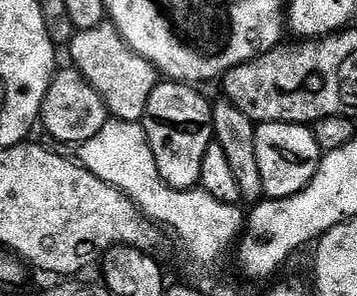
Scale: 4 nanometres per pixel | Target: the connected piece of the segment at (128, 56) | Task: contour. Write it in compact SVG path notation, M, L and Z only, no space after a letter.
M100 24L88 30L78 31L69 43L74 69L83 74L83 78L101 96L103 105L112 119L142 123L143 113L149 96L157 85L155 65L142 58L120 36L119 29L110 24Z

